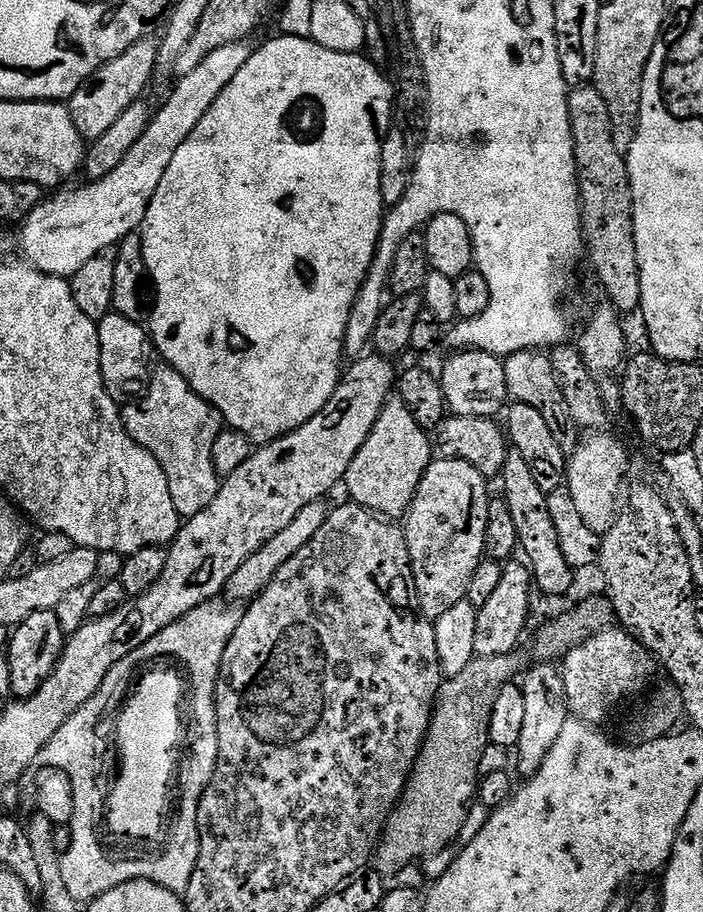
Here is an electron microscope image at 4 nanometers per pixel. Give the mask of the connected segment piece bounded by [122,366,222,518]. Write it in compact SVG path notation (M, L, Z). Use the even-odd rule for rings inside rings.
M157 367L152 384L139 402L123 409L124 429L162 466L170 482L174 510L182 518L202 514L218 494L222 478L214 470L214 442L222 430L222 417L204 400L178 370Z

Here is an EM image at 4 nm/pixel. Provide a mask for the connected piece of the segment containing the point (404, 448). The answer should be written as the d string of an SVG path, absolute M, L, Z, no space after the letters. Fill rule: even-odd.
M397 398L389 399L380 411L374 430L366 438L362 450L350 462L342 484L356 492L355 499L365 508L384 518L403 517L415 497L420 479L434 459L432 444L424 428L412 417L412 412Z

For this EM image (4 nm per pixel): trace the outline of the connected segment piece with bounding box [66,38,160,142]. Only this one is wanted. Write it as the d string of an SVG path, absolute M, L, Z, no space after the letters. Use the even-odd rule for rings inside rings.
M152 38L140 40L130 50L118 54L110 62L106 62L95 72L88 81L67 101L66 107L68 113L72 115L72 121L76 127L77 137L85 136L88 142L102 138L130 106L141 103L144 91L148 88L148 83L152 80L156 68L160 64L160 50L157 41Z

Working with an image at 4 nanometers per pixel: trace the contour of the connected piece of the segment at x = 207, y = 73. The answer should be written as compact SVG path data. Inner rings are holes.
M248 42L227 44L206 57L190 74L179 77L176 89L168 101L155 109L148 129L134 142L134 150L122 158L122 162L106 178L85 183L85 188L73 192L57 191L41 200L29 216L24 217L20 228L20 248L23 259L51 276L71 278L90 258L99 252L115 249L121 240L133 235L144 223L146 210L156 197L158 182L170 166L178 146L190 138L194 126L202 122L206 110L214 106L218 94L234 82L234 74L246 66L254 51ZM57 195L57 196L56 196ZM52 196L52 197L51 197ZM24 251L24 252L23 252Z

